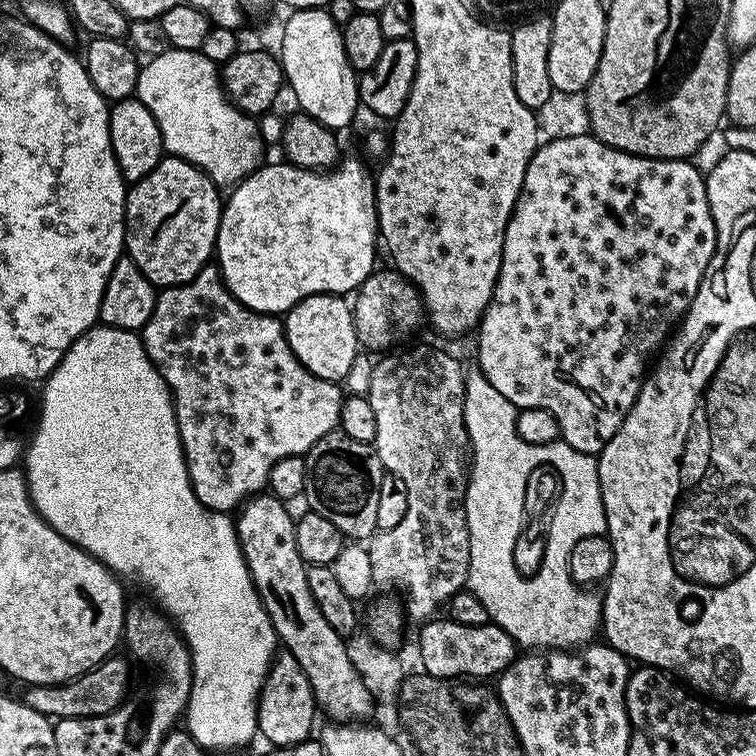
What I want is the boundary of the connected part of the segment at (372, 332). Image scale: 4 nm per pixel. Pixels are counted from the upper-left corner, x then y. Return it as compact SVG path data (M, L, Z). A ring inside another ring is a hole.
M378 268L367 276L357 288L352 305L357 343L368 352L384 352L395 347L394 344L408 337L424 320L420 292L394 268Z

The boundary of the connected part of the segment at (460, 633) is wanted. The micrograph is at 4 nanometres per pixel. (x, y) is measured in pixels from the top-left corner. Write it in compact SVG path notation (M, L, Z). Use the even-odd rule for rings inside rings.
M433 618L423 623L420 630L420 664L425 673L437 676L440 680L455 681L457 678L472 678L468 676L492 676L499 677L515 660L518 659L518 645L506 630L502 630L491 622L487 624L463 624L454 622L451 618Z

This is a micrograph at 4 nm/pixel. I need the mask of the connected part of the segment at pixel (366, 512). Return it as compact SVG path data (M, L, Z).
M334 431L318 438L304 456L306 486L303 503L311 511L322 514L349 541L364 542L377 531L378 490L382 486L385 471L375 447L358 442L342 431Z

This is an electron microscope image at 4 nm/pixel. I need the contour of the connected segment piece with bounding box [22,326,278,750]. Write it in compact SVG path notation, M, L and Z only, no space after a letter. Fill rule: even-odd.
M93 326L83 332L72 343L70 350L58 362L58 366L43 381L44 401L38 404L38 419L34 424L34 431L29 439L28 447L22 457L22 471L24 481L28 483L28 496L38 514L62 538L74 542L86 554L100 560L117 577L133 576L144 588L152 591L155 603L166 613L168 620L178 629L187 644L191 656L192 689L186 711L187 732L205 750L211 748L240 748L257 735L256 702L260 698L260 687L268 677L268 667L278 651L276 631L266 614L260 595L252 581L248 564L240 549L240 540L236 537L236 526L231 515L222 512L211 512L206 505L198 502L192 489L192 479L188 477L188 467L184 461L184 447L180 441L180 431L176 421L176 406L172 403L172 394L168 391L168 383L160 377L159 370L153 366L152 359L146 354L143 339L137 333L127 332L121 328L107 326Z

